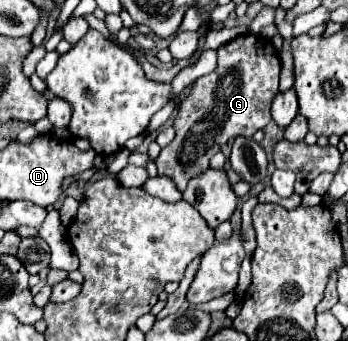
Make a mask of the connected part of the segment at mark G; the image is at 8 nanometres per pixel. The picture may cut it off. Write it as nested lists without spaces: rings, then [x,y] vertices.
[[[245,34],[237,36],[235,40],[229,40],[227,44],[219,46],[219,64],[215,72],[195,80],[193,92],[179,104],[179,112],[175,118],[175,140],[165,146],[155,160],[159,176],[167,176],[175,182],[179,192],[185,192],[185,186],[189,178],[195,178],[197,174],[203,174],[209,170],[209,160],[213,154],[221,150],[223,144],[227,144],[231,138],[245,134],[253,136],[257,130],[265,128],[271,122],[271,100],[279,90],[279,70],[281,70],[281,60],[277,50],[273,48],[271,40],[261,36],[261,34]]]

